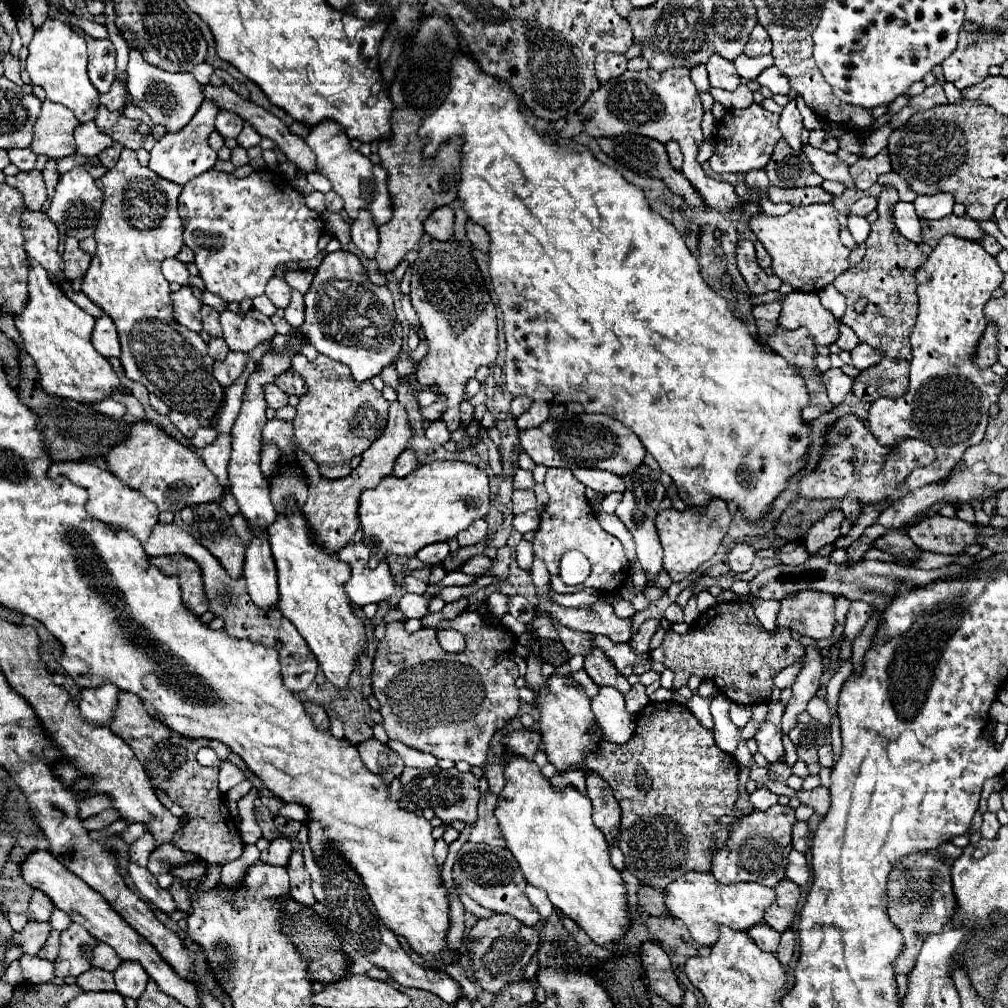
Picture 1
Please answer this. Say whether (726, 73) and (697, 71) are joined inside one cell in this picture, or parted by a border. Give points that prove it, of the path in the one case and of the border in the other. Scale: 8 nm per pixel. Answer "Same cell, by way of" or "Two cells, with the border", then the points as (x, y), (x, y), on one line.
Two cells, with the border (705, 64), (708, 73), (708, 80), (711, 87)

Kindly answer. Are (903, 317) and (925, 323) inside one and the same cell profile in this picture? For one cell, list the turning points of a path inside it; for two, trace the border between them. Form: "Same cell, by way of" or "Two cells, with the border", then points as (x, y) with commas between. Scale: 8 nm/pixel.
Two cells, with the border (898, 398), (901, 398), (908, 391), (909, 367), (913, 358), (909, 337), (918, 317), (919, 308), (915, 273), (928, 259), (928, 256)

